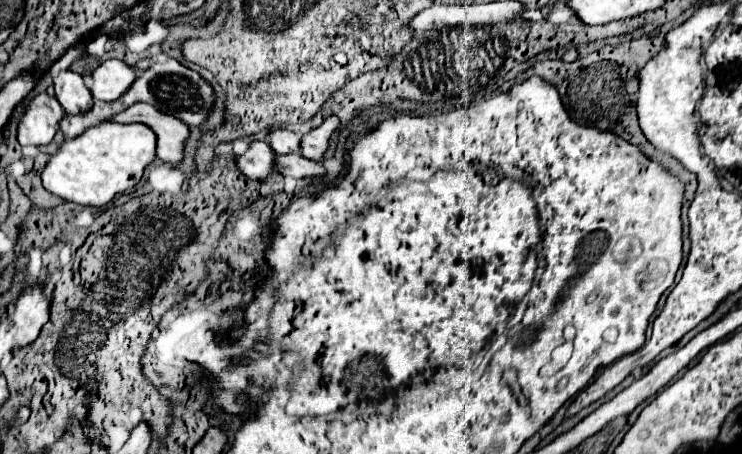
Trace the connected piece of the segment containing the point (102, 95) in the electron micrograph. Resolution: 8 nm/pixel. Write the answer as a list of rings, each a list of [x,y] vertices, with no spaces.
[[[105,60],[93,72],[93,98],[103,102],[113,102],[115,98],[121,98],[131,88],[131,82],[135,82],[135,76],[137,70],[127,62]]]

